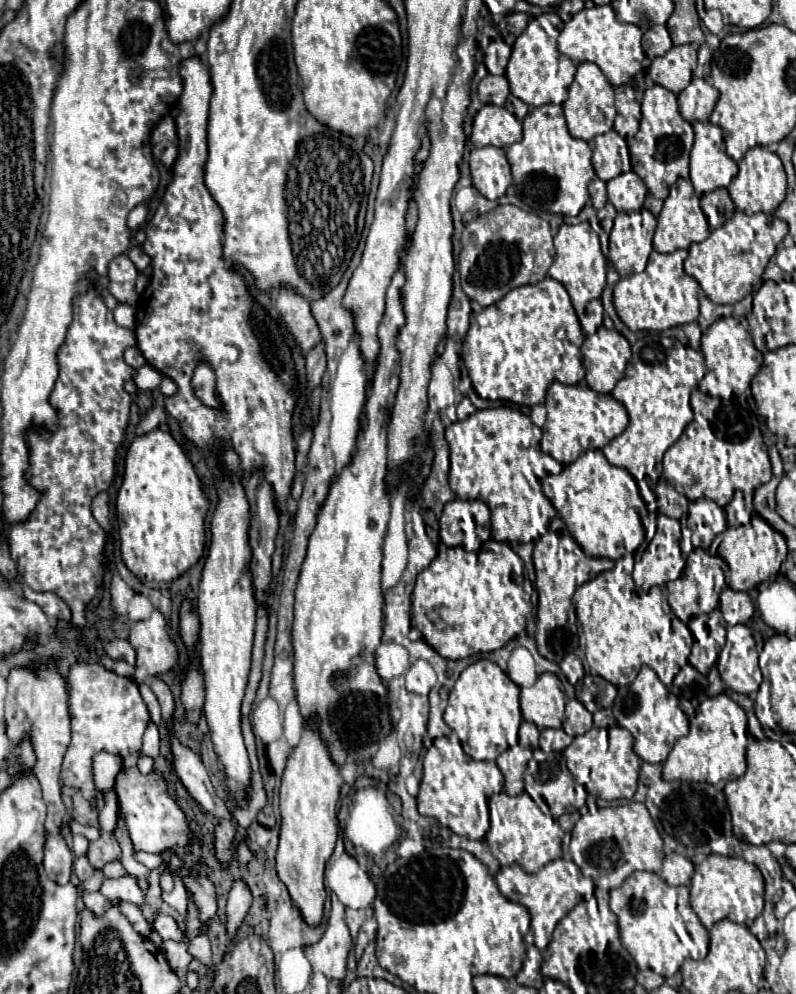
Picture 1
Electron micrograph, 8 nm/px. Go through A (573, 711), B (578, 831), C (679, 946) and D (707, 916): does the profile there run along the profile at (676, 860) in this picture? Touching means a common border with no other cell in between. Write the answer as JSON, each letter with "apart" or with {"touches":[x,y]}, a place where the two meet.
{"A":"apart","B":{"touches":[661,864]},"C":{"touches":[671,884]},"D":{"touches":[691,876]}}

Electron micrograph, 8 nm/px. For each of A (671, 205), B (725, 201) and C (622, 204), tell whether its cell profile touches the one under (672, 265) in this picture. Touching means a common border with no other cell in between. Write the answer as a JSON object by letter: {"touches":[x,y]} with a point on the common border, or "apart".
{"A":{"touches":[670,252]},"B":"apart","C":"apart"}

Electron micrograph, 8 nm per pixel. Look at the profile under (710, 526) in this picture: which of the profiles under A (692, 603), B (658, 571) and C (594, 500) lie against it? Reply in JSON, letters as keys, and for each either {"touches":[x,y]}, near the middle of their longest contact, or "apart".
{"A":{"touches":[700,548]},"B":{"touches":[680,539]},"C":"apart"}

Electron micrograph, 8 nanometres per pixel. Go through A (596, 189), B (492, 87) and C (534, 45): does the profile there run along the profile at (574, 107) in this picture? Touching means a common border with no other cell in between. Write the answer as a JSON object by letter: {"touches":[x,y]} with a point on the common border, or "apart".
{"A":"apart","B":"apart","C":{"touches":[570,85]}}

